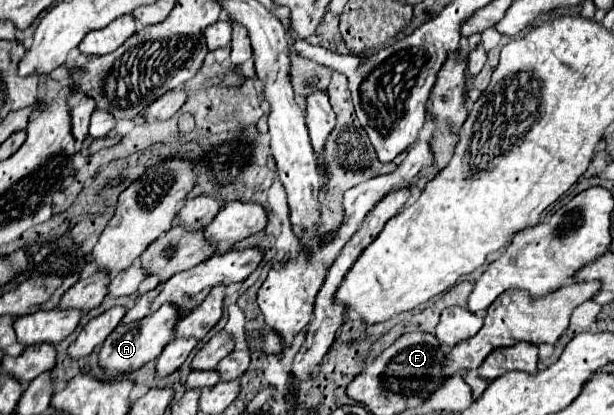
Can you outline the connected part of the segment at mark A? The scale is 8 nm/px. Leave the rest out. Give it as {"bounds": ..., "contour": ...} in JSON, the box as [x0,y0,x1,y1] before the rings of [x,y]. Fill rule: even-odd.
{"bounds":[99,303,181,377],"contour":[[[165,303],[161,305],[157,311],[153,311],[151,315],[143,317],[141,321],[131,321],[131,323],[121,323],[119,327],[115,327],[115,331],[105,339],[101,353],[99,353],[99,365],[103,367],[103,373],[107,377],[117,377],[117,375],[125,375],[131,371],[137,371],[143,363],[157,359],[159,351],[163,351],[163,347],[173,341],[173,329],[175,323],[181,319],[181,311],[179,307]]]}

